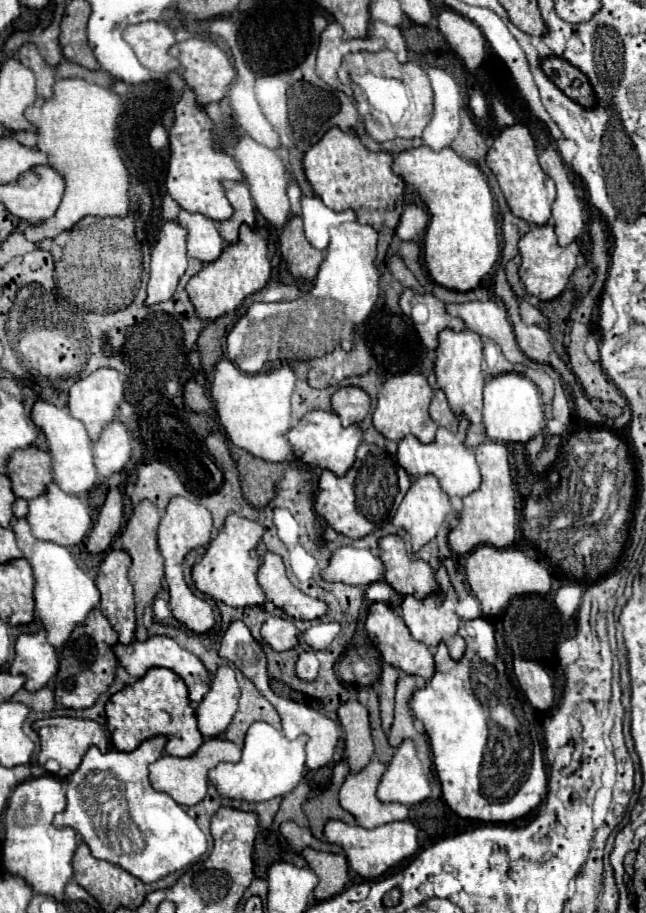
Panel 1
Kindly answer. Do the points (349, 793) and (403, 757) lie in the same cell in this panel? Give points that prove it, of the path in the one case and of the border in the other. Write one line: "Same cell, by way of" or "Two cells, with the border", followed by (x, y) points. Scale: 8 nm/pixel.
Two cells, with the border (387, 765), (386, 773), (382, 776), (380, 784), (378, 784), (378, 800), (385, 803), (405, 804), (410, 807)

